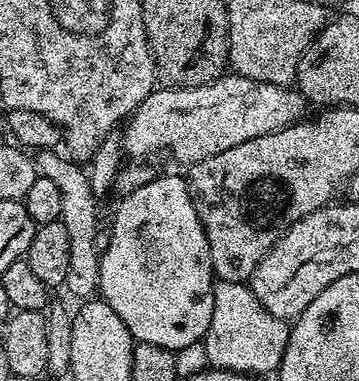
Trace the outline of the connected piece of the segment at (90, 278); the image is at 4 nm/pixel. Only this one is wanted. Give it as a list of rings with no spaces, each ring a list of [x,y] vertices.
[[[59,150],[41,151],[35,156],[39,174],[50,177],[58,191],[62,193],[62,213],[59,220],[69,233],[70,263],[63,286],[76,298],[76,301],[90,300],[97,294],[100,286],[100,251],[96,238],[100,235],[100,219],[96,216],[98,196],[90,189],[87,170],[67,154],[59,155]]]

